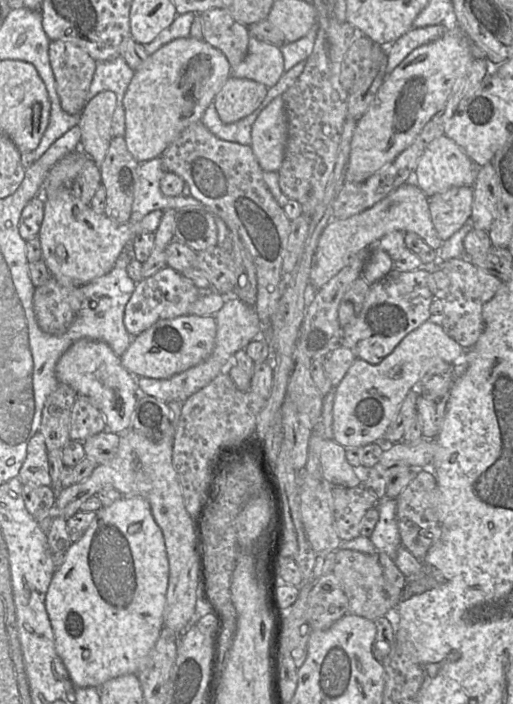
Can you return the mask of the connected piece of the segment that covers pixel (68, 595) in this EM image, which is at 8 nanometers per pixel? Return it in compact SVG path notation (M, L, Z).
M122 496L96 512L84 535L66 551L45 598L56 651L76 686L99 688L110 679L137 674L163 629L168 580L169 560L165 540L148 500L142 496Z

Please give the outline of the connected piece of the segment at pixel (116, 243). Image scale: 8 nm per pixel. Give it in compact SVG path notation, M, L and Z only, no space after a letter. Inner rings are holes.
M44 187L41 189L44 216L38 235L42 248L42 259L52 276L63 285L88 284L110 272L125 245L131 243L141 233L154 233L163 214L163 211L154 210L139 222L119 224L111 220L106 214L94 212L90 205L84 204L77 199L70 188L60 188L55 193L46 193L43 190Z

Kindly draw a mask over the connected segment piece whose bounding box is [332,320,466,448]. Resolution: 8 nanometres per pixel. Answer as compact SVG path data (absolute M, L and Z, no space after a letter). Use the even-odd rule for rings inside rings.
M428 320L407 334L380 363L370 364L355 358L341 382L335 387L333 402L333 440L344 448L361 448L382 441L411 389L439 362L460 363L466 350L453 340L438 321Z

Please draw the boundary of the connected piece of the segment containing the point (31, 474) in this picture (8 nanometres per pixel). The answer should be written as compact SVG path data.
M37 432L29 441L27 456L17 476L23 485L49 486L48 451L43 434Z

